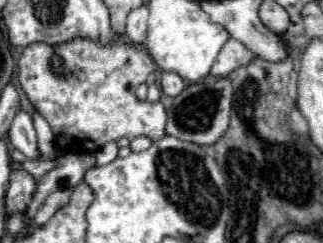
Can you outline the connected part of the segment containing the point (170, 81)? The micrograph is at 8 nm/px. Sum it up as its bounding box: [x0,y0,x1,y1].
[161,72,185,98]

